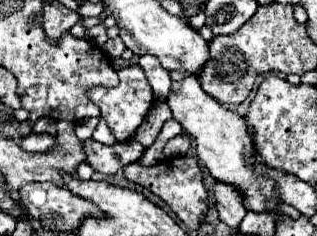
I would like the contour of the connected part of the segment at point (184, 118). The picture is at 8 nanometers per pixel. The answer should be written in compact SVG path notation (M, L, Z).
M169 71L171 77L171 91L167 97L167 105L173 113L173 119L181 123L183 131L195 141L197 145L197 159L209 169L209 173L223 183L233 183L245 199L245 207L251 211L277 211L275 205L279 195L275 193L275 183L267 177L253 175L253 153L251 153L251 137L247 133L245 119L225 109L219 101L207 95L199 79L187 71Z

